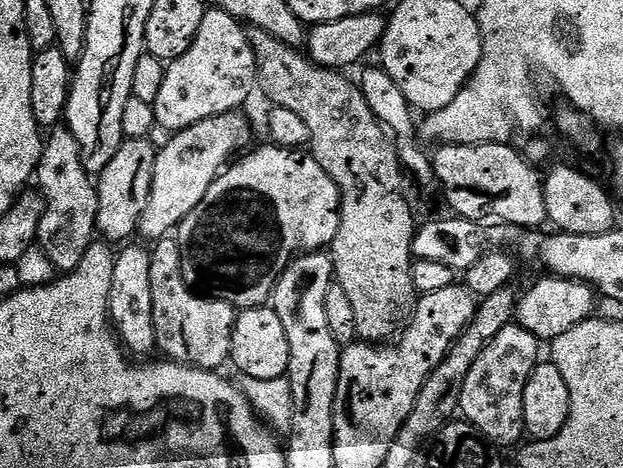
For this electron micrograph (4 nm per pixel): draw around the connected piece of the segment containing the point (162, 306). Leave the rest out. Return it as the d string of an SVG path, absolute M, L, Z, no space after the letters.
M172 235L164 236L163 239L156 241L152 245L149 257L151 258L151 303L155 305L155 338L157 339L157 348L165 351L170 361L187 364L190 368L207 368L210 370L224 369L224 364L230 363L233 355L233 327L237 321L237 312L232 304L223 302L222 300L214 300L208 296L202 296L190 288L189 283L185 280L183 274L183 266L181 265L181 244Z

